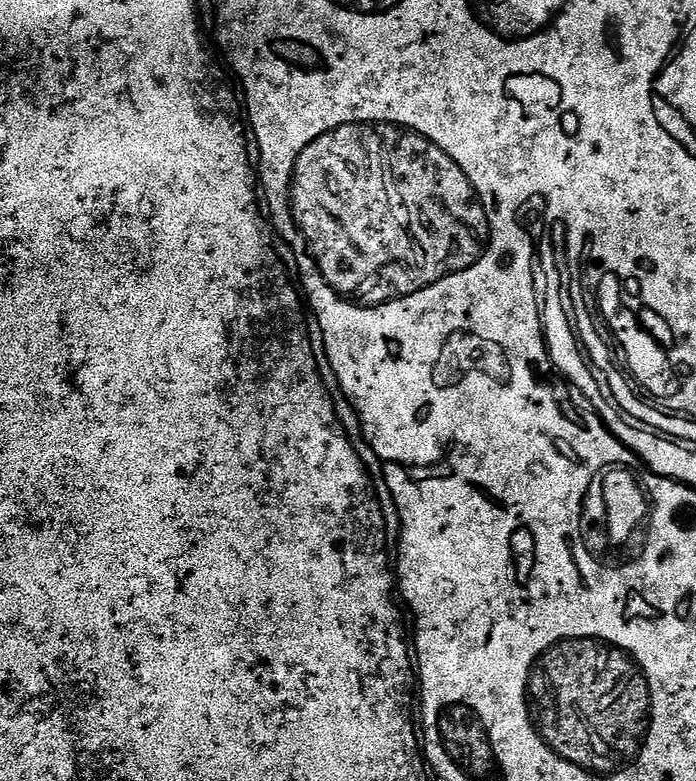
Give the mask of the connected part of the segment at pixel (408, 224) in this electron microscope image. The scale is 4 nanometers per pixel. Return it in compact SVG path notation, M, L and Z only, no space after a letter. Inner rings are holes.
M343 120L343 121L342 121L342 122L341 122L341 123L340 123L340 124L332 124L332 128L324 128L324 132L320 132L320 133L318 133L318 135L317 135L317 136L312 136L312 140L308 140L308 145L306 145L306 147L304 147L304 149L302 149L302 154L298 154L298 162L294 162L294 174L293 174L293 175L292 175L292 217L294 217L294 219L296 219L296 222L297 222L297 224L299 224L299 225L300 225L300 230L301 230L301 232L303 232L303 234L304 234L304 238L305 238L305 240L307 240L307 241L308 241L308 246L309 246L309 249L311 249L311 251L312 251L312 252L313 252L313 253L314 253L314 255L315 255L315 258L316 258L316 265L317 265L317 266L318 266L318 267L320 267L320 272L321 272L321 273L322 273L322 275L323 275L323 276L324 276L324 277L325 277L325 278L326 278L326 282L327 282L327 283L328 283L328 284L329 284L329 286L330 286L330 287L331 287L331 288L332 288L332 289L333 289L333 290L334 290L334 294L338 294L338 298L339 298L339 300L340 300L340 304L348 304L348 308L352 308L352 307L353 307L353 306L354 306L354 307L356 307L356 312L376 312L376 311L377 311L377 310L378 310L378 309L380 309L380 308L392 308L392 304L404 304L404 300L412 300L412 296L420 296L420 295L422 295L422 293L424 293L424 292L428 292L428 288L436 288L436 284L444 284L444 280L452 280L452 276L464 276L464 264L476 264L476 260L472 260L472 252L460 252L460 248L472 248L472 228L468 228L468 244L460 244L460 240L456 240L456 236L464 236L464 216L463 216L463 214L462 214L462 213L464 213L464 188L460 188L460 196L456 196L456 180L452 180L452 176L448 176L448 180L440 180L440 176L432 176L432 180L424 180L424 176L428 176L428 172L423 172L423 170L422 170L422 168L428 168L428 160L432 160L432 156L436 156L436 152L444 152L444 144L440 144L440 140L436 140L436 139L435 139L435 138L433 138L433 136L428 136L428 132L420 132L420 128L416 128L416 124L404 124L404 120ZM408 160L412 160L412 164L416 164L416 163L418 163L418 161L419 161L419 160L424 160L424 165L422 165L422 168L412 168L412 164L408 164ZM380 179L384 179L384 180L389 180L389 182L390 182L390 183L392 183L392 193L390 193L390 194L389 194L389 196L388 196L388 192L387 192L387 190L386 190L386 189L384 189L384 188L380 188ZM412 191L416 191L416 192L421 192L421 194L422 194L422 195L424 195L424 196L425 196L425 198L426 198L426 199L428 199L428 200L429 200L429 202L430 202L430 203L432 203L432 212L433 212L433 216L432 216L432 220L412 220Z

